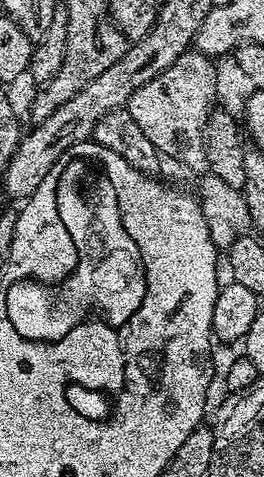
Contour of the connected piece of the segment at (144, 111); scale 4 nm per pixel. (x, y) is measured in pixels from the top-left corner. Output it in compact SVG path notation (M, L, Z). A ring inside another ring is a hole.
M184 53L162 75L154 75L150 83L142 83L134 95L130 95L127 111L133 116L142 132L165 158L173 157L188 169L207 170L204 150L204 128L208 115L217 100L215 75L217 62L206 53Z

